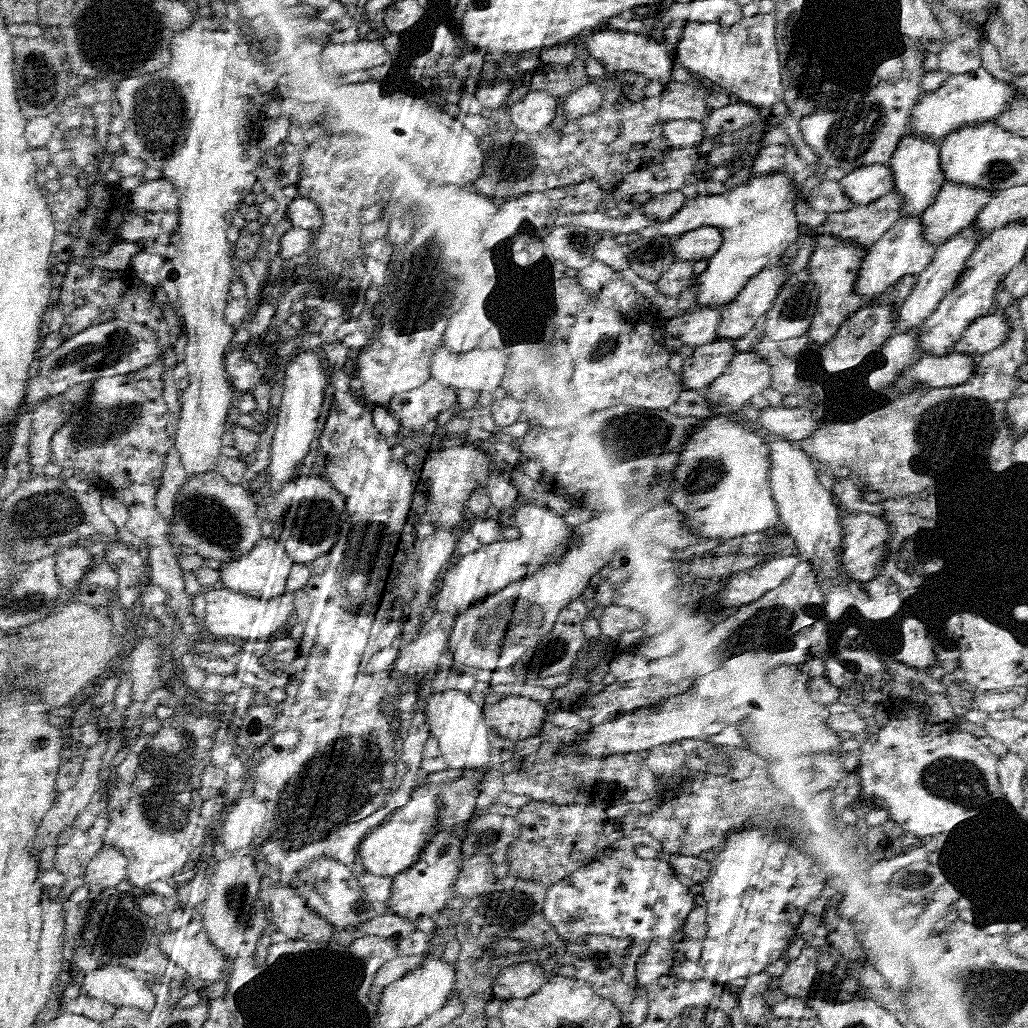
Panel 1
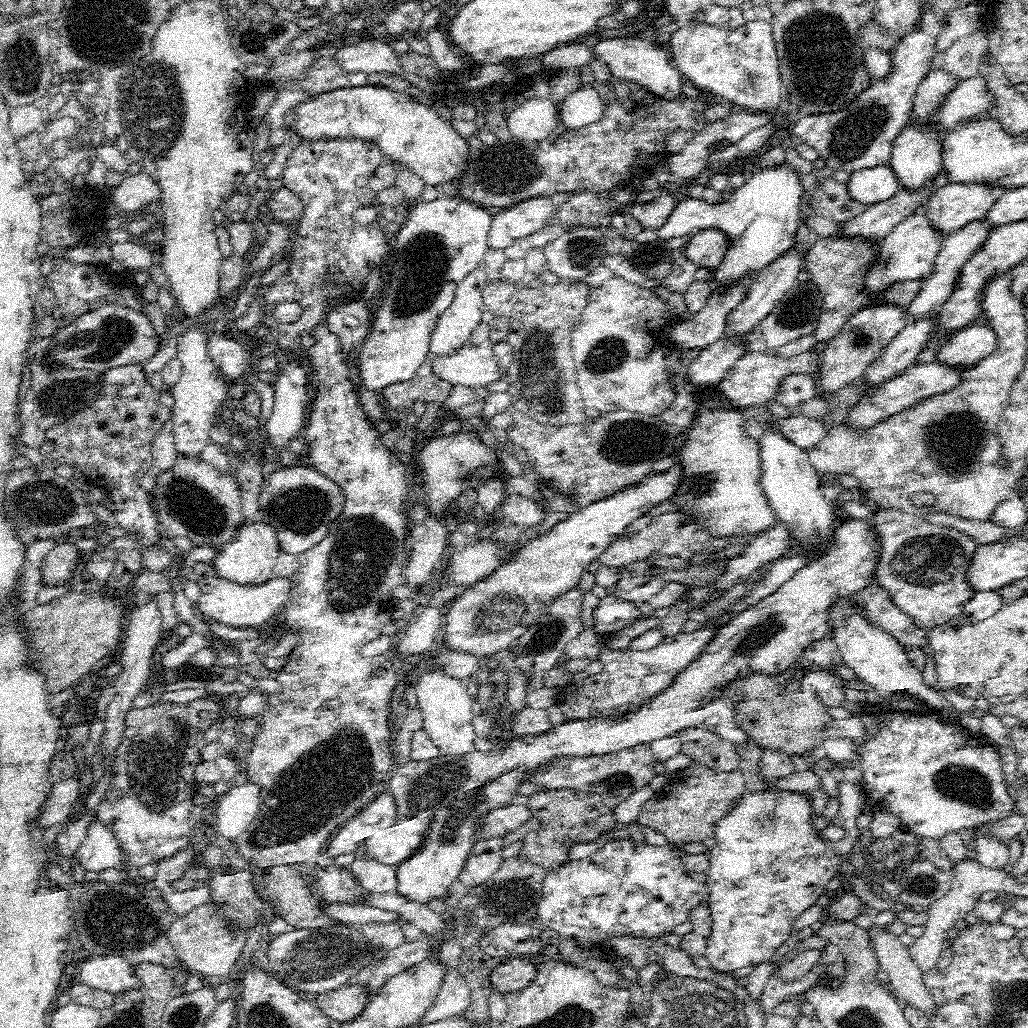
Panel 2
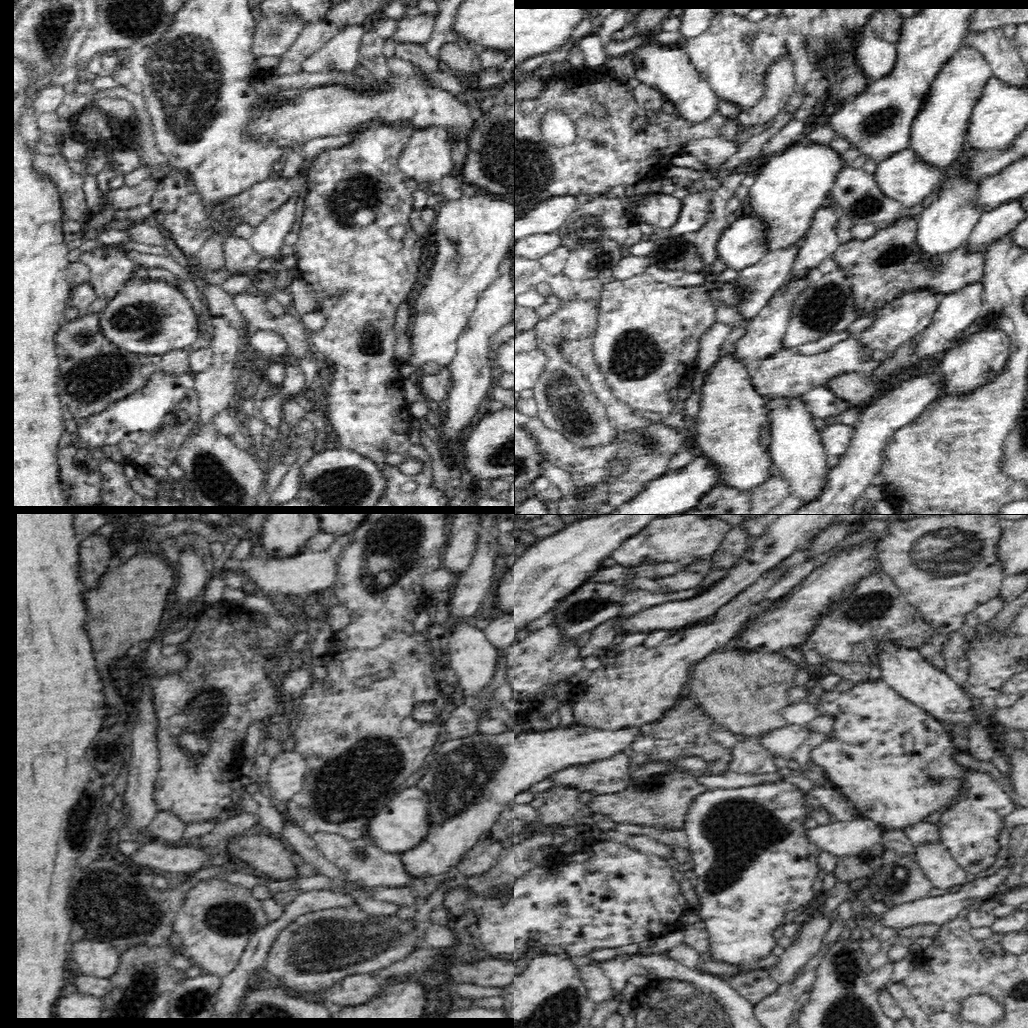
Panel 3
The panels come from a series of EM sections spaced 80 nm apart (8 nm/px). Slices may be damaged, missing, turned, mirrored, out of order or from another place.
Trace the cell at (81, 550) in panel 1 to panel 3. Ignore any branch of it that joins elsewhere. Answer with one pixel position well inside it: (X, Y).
(95, 552)

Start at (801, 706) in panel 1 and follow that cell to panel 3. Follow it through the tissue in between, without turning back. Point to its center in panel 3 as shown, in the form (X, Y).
(745, 692)

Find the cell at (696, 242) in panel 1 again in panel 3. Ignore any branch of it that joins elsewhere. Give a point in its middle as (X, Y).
(743, 244)

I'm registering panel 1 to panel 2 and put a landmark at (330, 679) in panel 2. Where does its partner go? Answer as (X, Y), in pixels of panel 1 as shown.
(341, 686)

